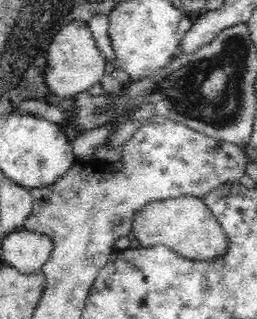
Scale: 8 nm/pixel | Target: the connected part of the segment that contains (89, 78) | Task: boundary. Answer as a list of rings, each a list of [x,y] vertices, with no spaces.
[[[80,21],[66,23],[54,35],[47,50],[47,67],[44,74],[47,88],[63,99],[73,98],[101,82],[106,74],[104,71],[106,63],[107,58],[104,58],[102,51],[98,48],[89,25]]]

